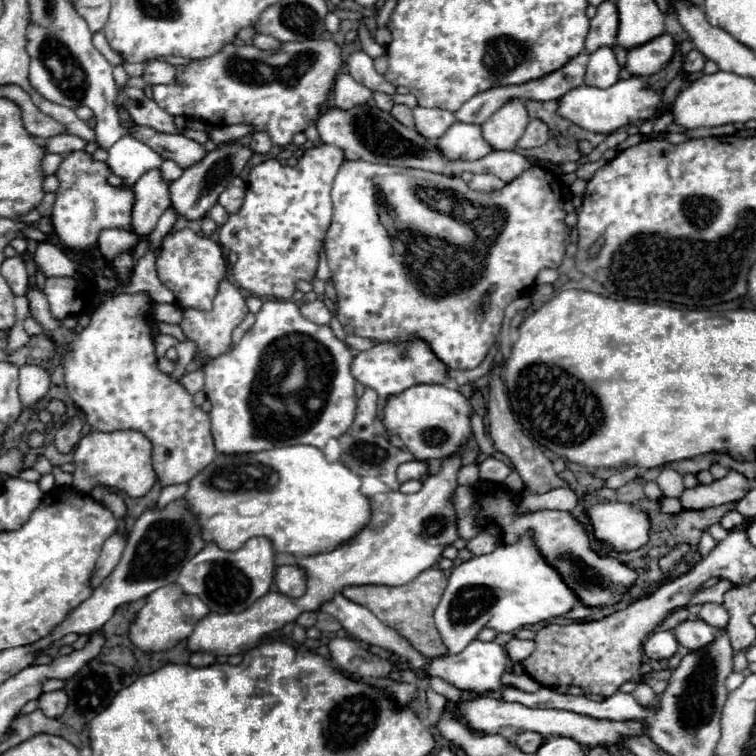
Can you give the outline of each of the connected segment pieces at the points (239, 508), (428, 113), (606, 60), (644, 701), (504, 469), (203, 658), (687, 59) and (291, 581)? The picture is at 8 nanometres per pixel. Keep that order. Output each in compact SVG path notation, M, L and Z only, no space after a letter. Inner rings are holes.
M282 446L266 452L252 454L218 454L198 476L188 482L188 490L182 496L202 528L202 540L214 542L222 550L238 550L246 540L254 536L266 536L276 552L288 552L296 558L328 552L350 540L370 520L370 500L358 492L360 476L346 468L342 462L330 464L324 454L314 446Z
M414 108L414 120L416 120L416 130L426 136L428 140L438 140L450 124L454 124L454 114L442 108Z
M604 46L590 54L584 84L596 86L596 88L608 88L618 82L618 74L620 74L620 66L616 62L616 56L614 56L612 48Z
M640 682L638 688L632 692L632 696L634 696L644 708L650 708L650 706L656 702L656 694L652 692L652 688L650 688L646 682Z
M488 458L484 464L482 464L482 480L486 482L504 482L504 478L512 472L512 468L500 460L494 460L494 458Z
M196 652L190 656L190 666L196 666L196 668L202 668L202 666L210 666L216 662L216 656L214 654L204 654L204 652Z
M690 50L690 52L684 56L684 70L690 72L690 74L700 72L702 66L704 66L704 62L706 62L706 58L702 56L702 52L698 52L698 50Z
M278 566L274 582L278 590L290 598L300 598L306 592L306 574L298 566Z

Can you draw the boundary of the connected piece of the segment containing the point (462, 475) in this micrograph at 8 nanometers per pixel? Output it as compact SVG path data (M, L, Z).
M462 466L462 470L458 472L458 484L464 484L464 486L474 486L476 482L480 480L480 474L478 474L478 466Z

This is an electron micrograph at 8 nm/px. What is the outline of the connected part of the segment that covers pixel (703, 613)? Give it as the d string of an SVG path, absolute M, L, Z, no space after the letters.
M712 602L702 604L698 618L702 618L714 628L726 628L726 608L722 604L712 604Z

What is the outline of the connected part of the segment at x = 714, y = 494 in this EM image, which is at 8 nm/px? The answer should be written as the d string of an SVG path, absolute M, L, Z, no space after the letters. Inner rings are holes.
M728 472L724 478L714 480L708 486L694 486L690 490L684 490L680 502L682 508L704 510L726 502L738 502L748 490L750 490L750 482L742 474Z

